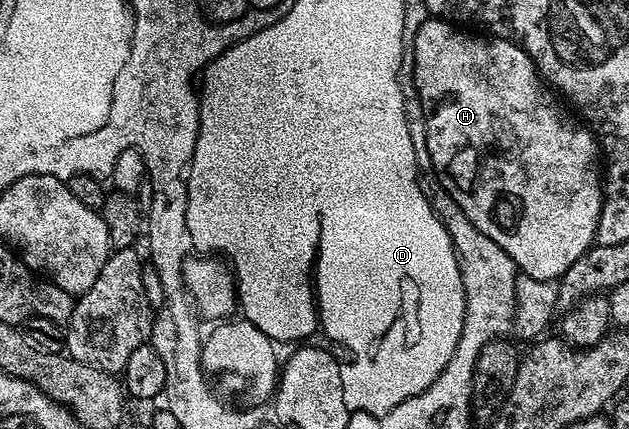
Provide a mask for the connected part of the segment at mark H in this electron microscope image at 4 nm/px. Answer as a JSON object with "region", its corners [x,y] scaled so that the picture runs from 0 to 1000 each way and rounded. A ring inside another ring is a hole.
{"region":[[[684,37],[674,56],[668,56],[658,86],[658,217],[665,221],[677,263],[680,364],[687,373],[698,424],[715,450],[719,466],[731,476],[738,503],[744,503],[744,513],[757,522],[760,543],[782,550],[782,559],[795,569],[795,578],[801,578],[808,597],[814,597],[819,620],[831,641],[851,648],[854,655],[887,653],[948,564],[951,506],[957,492],[960,459],[960,406],[954,394],[952,324],[930,291],[917,282],[906,284],[905,270],[900,268],[901,249],[895,245],[889,221],[879,207],[865,198],[855,156],[822,98],[797,84],[758,89],[754,79],[739,79],[738,72],[727,70],[722,56],[720,49]]]}

